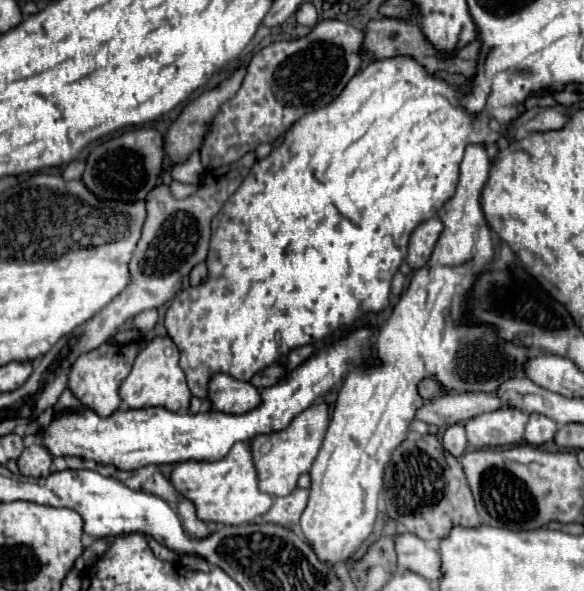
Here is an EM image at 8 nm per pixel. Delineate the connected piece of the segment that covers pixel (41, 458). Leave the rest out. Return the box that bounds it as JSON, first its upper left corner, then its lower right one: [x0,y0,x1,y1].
[17,442,53,478]

